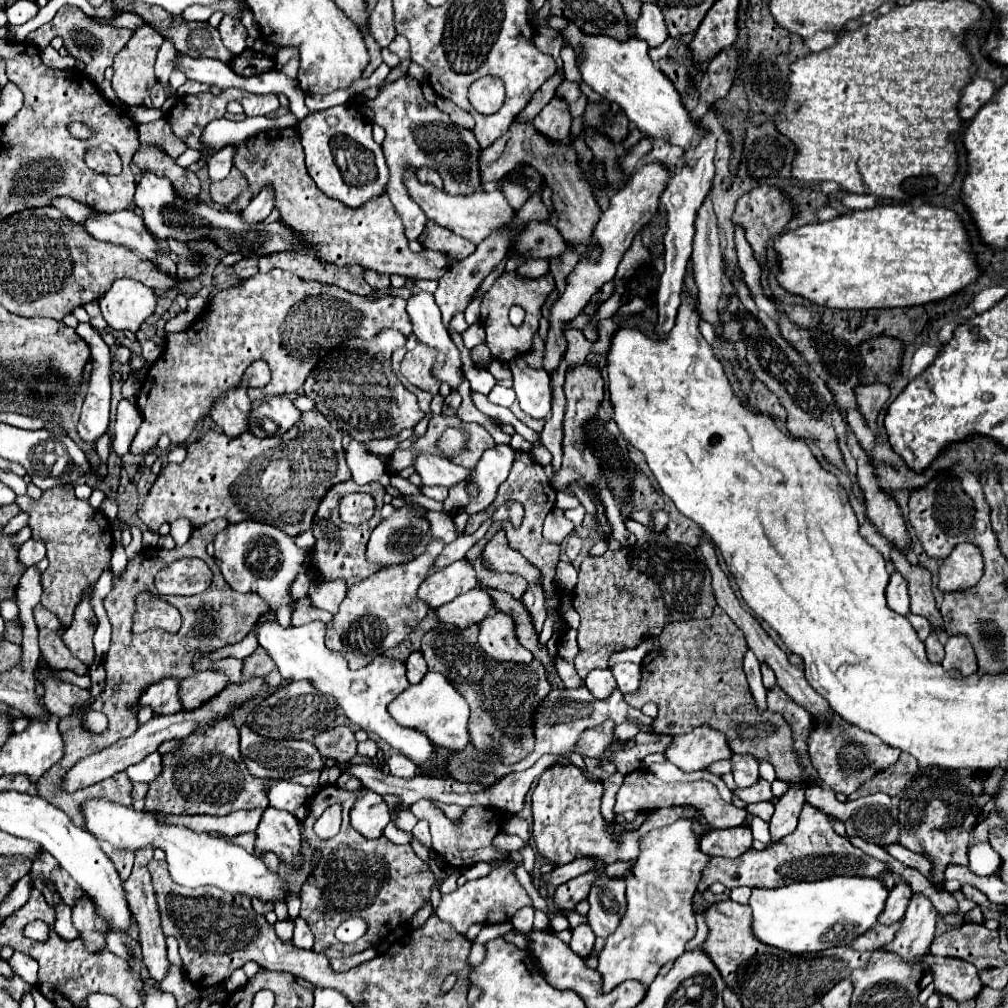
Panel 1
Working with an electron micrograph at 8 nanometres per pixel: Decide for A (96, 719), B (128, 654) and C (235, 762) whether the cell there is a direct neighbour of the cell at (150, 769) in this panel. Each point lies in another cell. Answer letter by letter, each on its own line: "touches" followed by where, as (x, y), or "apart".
A: apart
B: touches (135, 782)
C: touches (159, 770)

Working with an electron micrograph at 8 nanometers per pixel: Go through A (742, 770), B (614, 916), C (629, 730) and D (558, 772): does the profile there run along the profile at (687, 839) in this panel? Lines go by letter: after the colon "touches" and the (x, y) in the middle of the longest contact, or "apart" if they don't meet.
A: apart
B: touches (624, 913)
C: apart
D: touches (665, 826)

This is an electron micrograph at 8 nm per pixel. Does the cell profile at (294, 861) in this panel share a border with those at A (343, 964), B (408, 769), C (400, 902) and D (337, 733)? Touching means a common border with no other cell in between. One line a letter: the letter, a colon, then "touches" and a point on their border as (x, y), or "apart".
A: apart
B: apart
C: touches (301, 831)
D: apart

